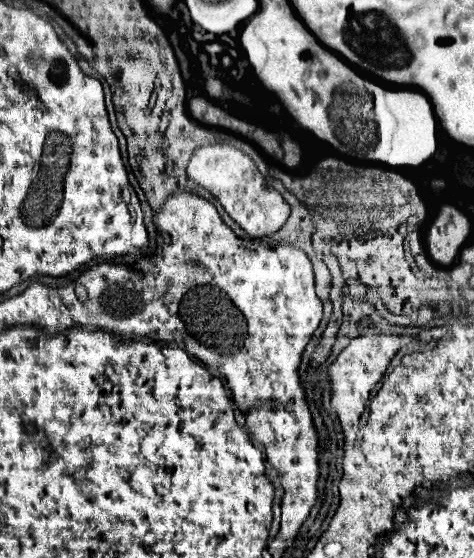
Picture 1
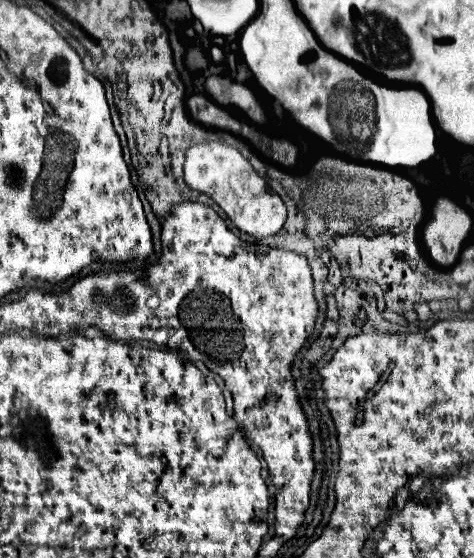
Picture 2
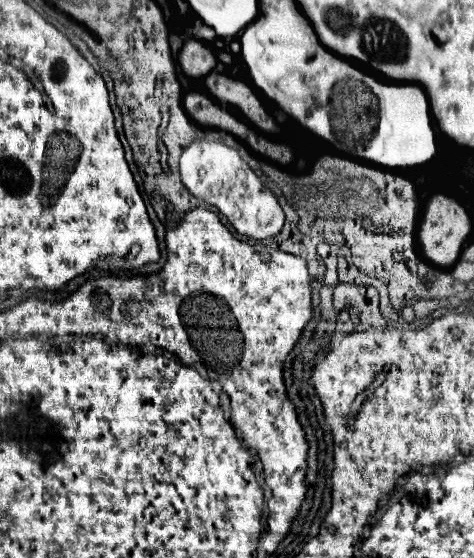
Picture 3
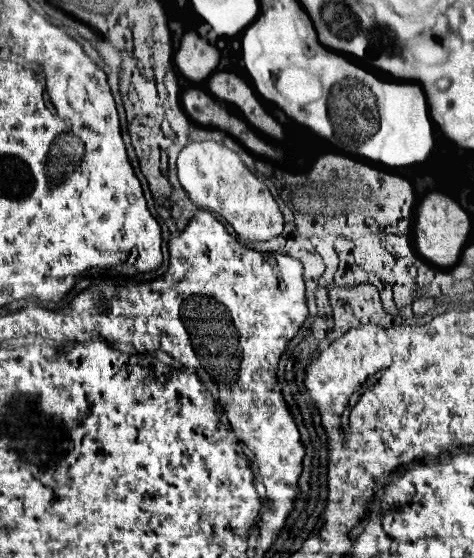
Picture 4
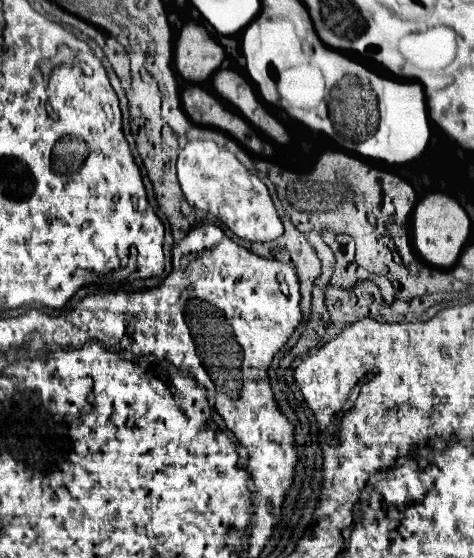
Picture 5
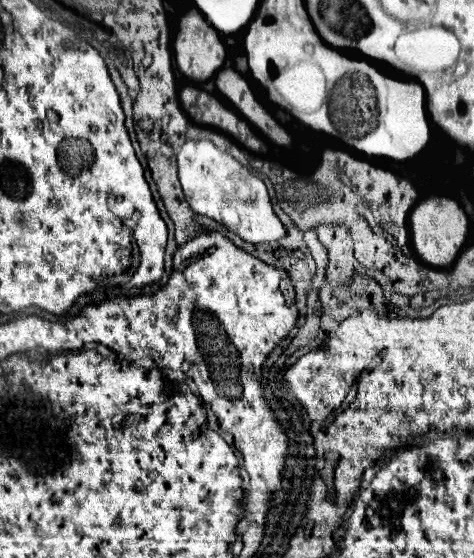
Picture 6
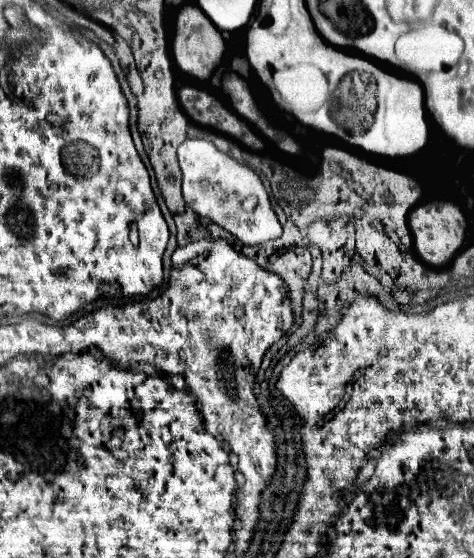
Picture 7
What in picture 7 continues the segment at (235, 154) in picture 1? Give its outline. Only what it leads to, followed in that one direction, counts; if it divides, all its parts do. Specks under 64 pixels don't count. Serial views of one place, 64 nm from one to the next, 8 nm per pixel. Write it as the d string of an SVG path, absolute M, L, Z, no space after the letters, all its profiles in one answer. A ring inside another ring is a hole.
M188 138L178 148L178 160L182 168L184 200L198 216L212 220L248 246L264 244L282 236L282 226L270 206L268 192L250 168L242 166L226 152L220 152L210 140L204 138Z

